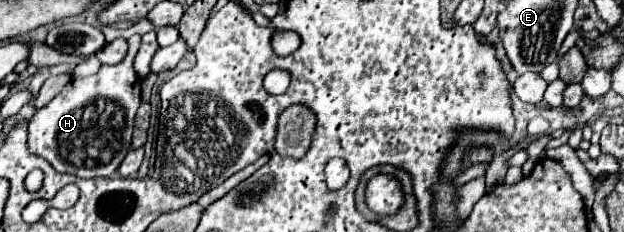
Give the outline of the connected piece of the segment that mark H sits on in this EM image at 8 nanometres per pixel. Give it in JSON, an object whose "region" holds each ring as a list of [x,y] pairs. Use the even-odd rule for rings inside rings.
{"region":[[[140,35],[128,39],[128,55],[118,65],[102,65],[98,73],[72,79],[44,109],[38,109],[28,123],[28,151],[44,157],[58,173],[70,173],[82,179],[112,177],[124,161],[134,117],[140,107],[140,77],[134,71],[134,57],[140,47]]]}

